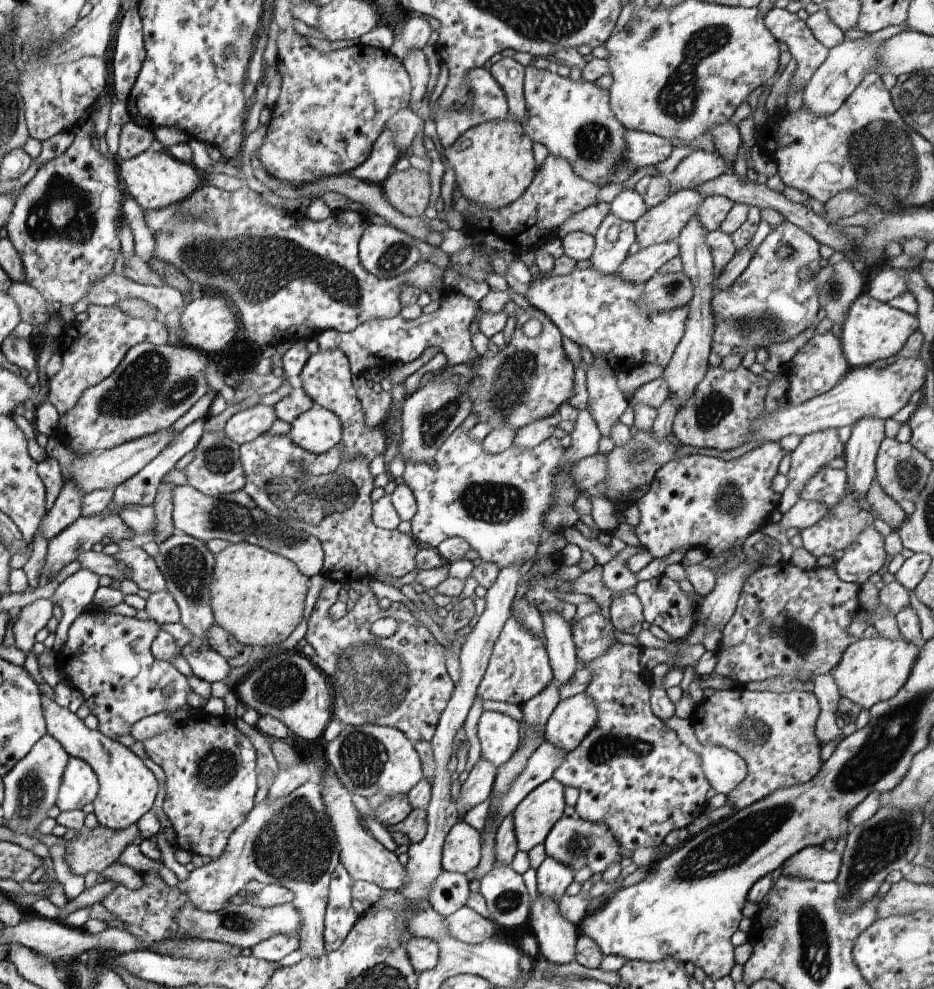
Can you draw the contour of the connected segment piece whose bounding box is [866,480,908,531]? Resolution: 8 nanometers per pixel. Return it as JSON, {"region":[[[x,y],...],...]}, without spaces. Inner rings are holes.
{"region":[[[875,480],[872,483],[866,497],[875,518],[883,520],[887,526],[896,531],[899,526],[908,518],[906,512],[900,507],[889,494],[886,494],[882,487]]]}

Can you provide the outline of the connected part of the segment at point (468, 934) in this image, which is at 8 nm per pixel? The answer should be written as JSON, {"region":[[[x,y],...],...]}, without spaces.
{"region":[[[464,906],[446,917],[449,931],[459,940],[468,944],[481,943],[486,938],[499,936],[499,929],[492,920],[484,918],[473,908]]]}

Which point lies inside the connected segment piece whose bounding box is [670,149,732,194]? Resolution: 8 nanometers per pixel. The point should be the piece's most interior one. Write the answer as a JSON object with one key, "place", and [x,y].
{"place":[700,166]}

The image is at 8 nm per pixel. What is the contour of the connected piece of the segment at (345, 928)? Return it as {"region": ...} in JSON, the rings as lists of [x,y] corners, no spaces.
{"region":[[[340,862],[331,876],[325,912],[323,939],[328,952],[336,950],[357,923],[358,914],[352,906],[353,882],[347,868]]]}

